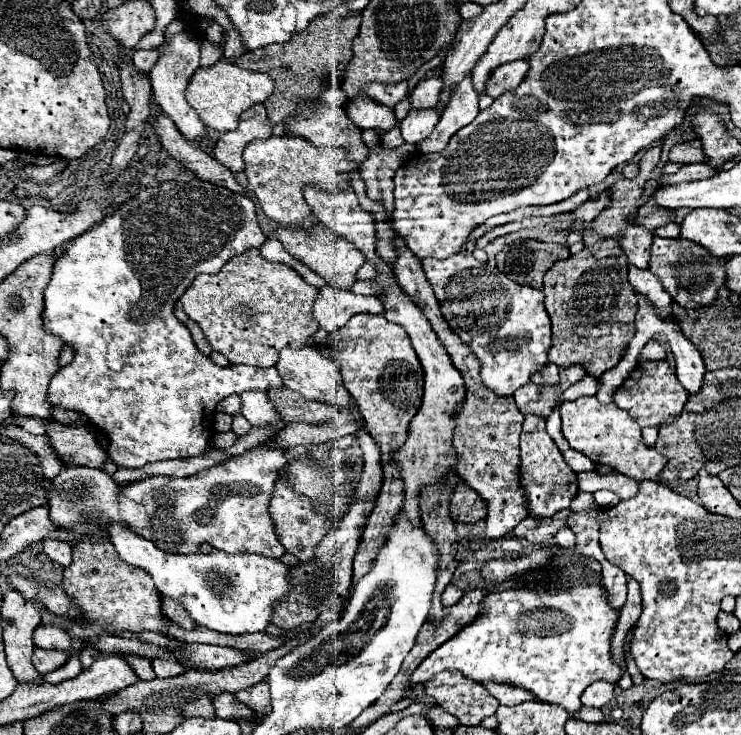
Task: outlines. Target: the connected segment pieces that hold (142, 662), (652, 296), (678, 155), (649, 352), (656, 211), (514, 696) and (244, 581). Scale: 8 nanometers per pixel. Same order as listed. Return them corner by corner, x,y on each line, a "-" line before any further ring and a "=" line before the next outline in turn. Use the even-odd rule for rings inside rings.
124,655
124,659
134,667
134,671
136,671
136,675
140,677
140,679
156,679
156,675
154,675
154,671
152,671
152,667
150,667
150,659
142,659
142,657
136,657
136,655
=
630,265
628,277
630,277
634,291
646,295
648,301
654,303
654,307
658,309
660,315
672,315
672,307
670,307
672,297
664,291
664,287
656,275
652,275
648,269
638,269
638,267
=
690,141
684,145
676,145
670,151
670,161
674,163
704,163
706,155
698,141
=
646,343
646,347
642,349
640,357
638,359
664,359
666,357
666,349
660,345
660,343
=
654,193
648,195
646,203
638,209
638,223
648,229
648,231
656,231
658,227
672,223
676,219
674,211
662,211
662,207
654,207
654,203
650,203
650,199
654,199
=
484,683
484,687
500,701
500,705
518,705
524,701
536,701
536,697
524,689
514,689
514,687
496,685
496,683
=
114,523
110,529
112,543
120,555
122,561
126,561
132,567
144,569
152,579
158,591
164,597
170,597
178,601
188,615
198,623
218,633
232,633
232,635
244,635
244,633
260,633
272,623
274,607
290,593
290,571
280,559
270,559
262,555
250,555
250,553
226,553
220,549
214,549
212,553
190,553
190,555
176,555
176,553
164,553
160,551
152,541
120,527

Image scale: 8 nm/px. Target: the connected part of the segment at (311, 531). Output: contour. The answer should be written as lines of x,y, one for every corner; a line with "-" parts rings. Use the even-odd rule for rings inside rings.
288,463
280,469
278,479
274,483
274,493
270,499
270,517
272,517
272,523
276,529
276,537
288,553
296,555
300,561
314,559
314,547
326,537
328,517
312,507
312,499
306,499
306,497
298,495
298,491
294,491
294,487
290,483

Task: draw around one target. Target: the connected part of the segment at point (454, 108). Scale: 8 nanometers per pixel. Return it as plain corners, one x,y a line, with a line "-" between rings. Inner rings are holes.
466,77
452,91
450,103
442,111
440,121
434,127
434,131
418,145
420,153
438,153
438,151
442,151
448,145
450,137
458,129
466,127
478,115
478,111
480,111
478,109
478,95
474,93
470,77

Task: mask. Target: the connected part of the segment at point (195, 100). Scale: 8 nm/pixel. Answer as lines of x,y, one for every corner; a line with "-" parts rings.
218,61
214,67
198,69
192,75
190,87
186,89
186,99
196,109
206,127
216,131
234,131
238,127
242,111
250,109
252,105
264,103
272,91
274,81
266,73
246,71
228,61

